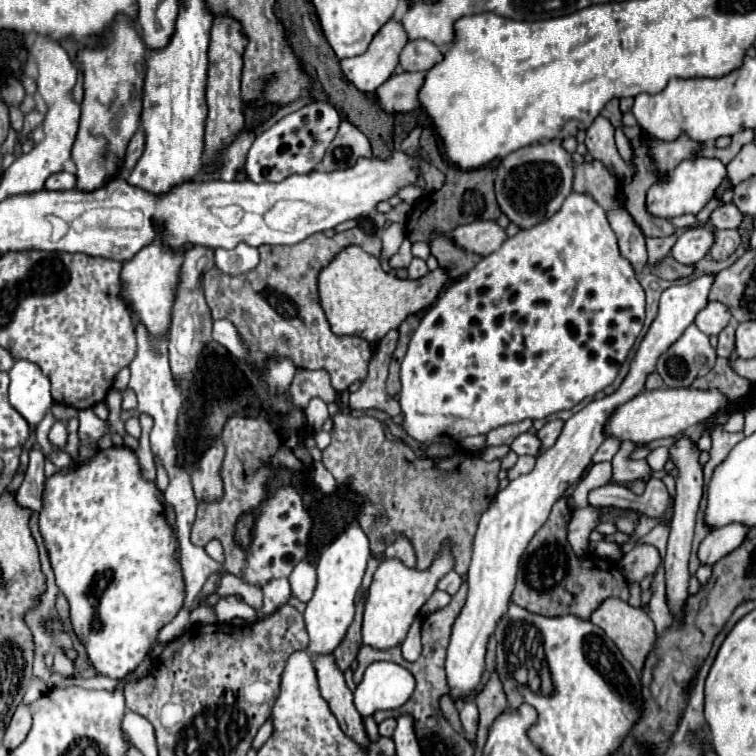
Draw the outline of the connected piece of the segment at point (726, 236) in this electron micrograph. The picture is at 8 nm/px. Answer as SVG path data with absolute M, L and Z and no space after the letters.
M715 229L713 231L713 247L709 253L713 259L725 259L737 249L739 241L741 241L741 237L739 237L737 229Z

